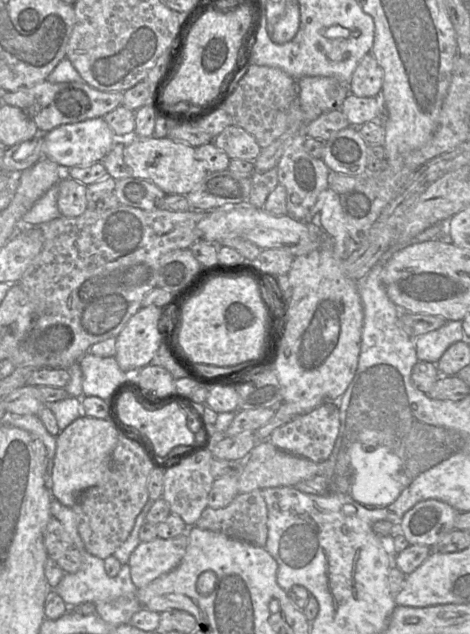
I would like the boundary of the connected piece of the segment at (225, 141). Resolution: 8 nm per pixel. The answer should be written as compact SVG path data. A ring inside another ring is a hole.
M236 125L225 128L212 142L224 151L230 159L254 161L262 149L255 137Z

